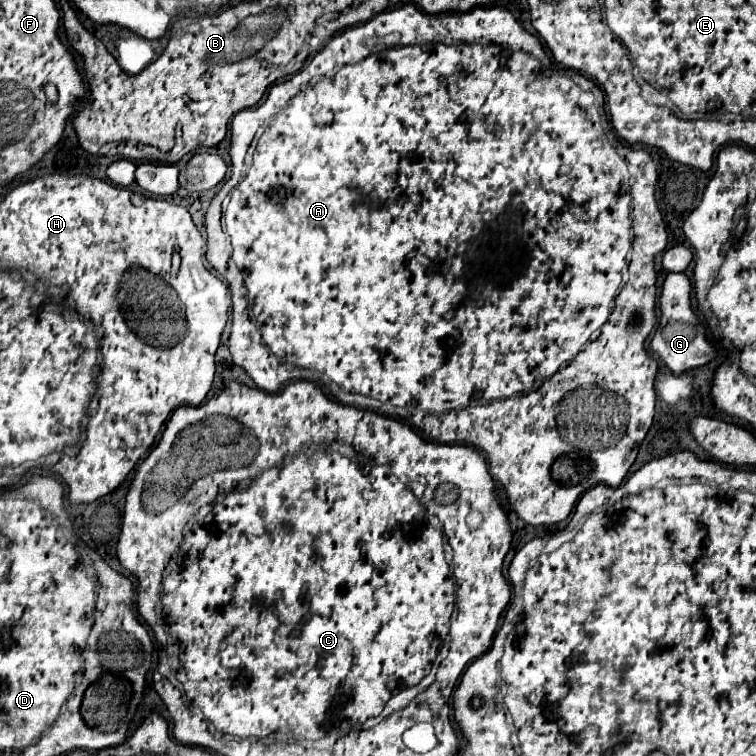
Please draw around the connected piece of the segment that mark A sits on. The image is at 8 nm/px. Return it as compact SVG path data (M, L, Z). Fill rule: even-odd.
M406 3L406 5L402 5L402 7L396 7L396 9L390 9L390 11L382 11L382 13L380 13L380 15L376 15L376 17L374 17L374 19L370 19L370 21L366 21L366 23L362 23L362 25L356 25L356 27L352 27L352 29L348 29L348 33L346 33L346 31L344 31L344 33L342 33L342 35L344 35L344 37L342 37L342 39L344 39L344 45L340 45L340 47L342 47L342 51L340 51L340 57L338 57L338 53L336 53L336 49L334 49L334 51L332 51L332 55L330 55L330 51L328 51L328 55L326 55L326 63L322 63L322 65L320 65L320 63L312 63L312 62L310 62L310 63L308 63L308 64L307 64L307 65L304 65L304 67L302 67L302 70L301 70L301 71L300 71L300 72L298 72L298 73L297 73L297 74L296 74L296 75L292 75L292 77L288 77L288 79L284 79L284 81L278 81L278 83L274 83L274 85L272 85L272 87L270 87L270 89L271 89L271 90L270 90L270 91L268 91L268 97L266 97L266 101L262 101L262 103L260 103L260 105L256 105L256 107L252 107L252 109L244 109L244 111L240 111L240 113L236 113L236 115L234 115L234 119L232 119L232 129L230 129L230 133L232 133L232 135L230 135L230 165L231 165L231 173L232 173L232 175L230 175L230 179L228 179L228 181L226 181L226 183L224 183L224 185L223 185L223 187L222 187L222 189L220 189L220 191L218 191L218 193L216 193L216 197L214 197L214 199L212 199L212 203L210 203L210 207L208 207L208 211L206 211L206 235L208 235L208 241L206 241L206 259L208 259L208 263L210 263L210 265L212 265L212 267L214 267L214 269L216 269L216 273L218 273L218 275L222 275L222 277L224 277L224 279L226 279L226 281L228 281L228 285L230 285L230 293L232 293L232 335L230 335L230 343L228 343L228 347L230 347L230 353L232 353L232 361L234 361L234 363L236 363L236 365L240 365L240 367L242 367L242 369L244 369L244 371L246 371L246 373L248 373L248 375L250 375L250 377L252 377L252 381L254 381L254 383L256 383L256 385L258 385L258 387L260 387L260 389L266 389L266 391L278 391L278 389L282 389L282 385L286 385L286 383L288 383L288 381L290 381L290 379L292 379L292 373L290 373L290 365L296 365L296 367L306 367L306 369L314 369L314 371L320 371L320 373L324 373L324 375L328 375L328 377L330 377L330 379L332 379L332 381L334 381L334 383L336 383L336 385L334 385L334 387L332 387L332 383L330 383L330 385L328 385L328 387L330 387L330 389L332 389L332 395L334 395L334 397L336 397L336 399L338 399L338 401L342 401L342 403L346 403L346 405L354 405L354 397L356 397L356 393L360 393L360 395L366 395L366 397L374 397L374 399L378 399L378 401L382 401L382 403L372 403L372 399L364 399L364 397L362 397L362 407L366 407L366 409L378 409L378 411L384 411L384 413L386 413L386 405L384 405L384 403L390 403L390 405L396 405L396 407L388 407L388 415L390 415L390 417L396 417L396 419L402 419L402 421L406 421L406 423L410 423L410 425L412 425L412 427L416 427L416 429L420 429L420 431L424 431L424 433L426 433L426 437L428 437L428 439L432 439L432 441L436 441L436 443L464 443L464 445L470 445L470 447L474 447L474 449L478 449L478 451L482 451L482 453L484 453L484 455L486 455L486 459L488 459L488 467L490 467L490 475L492 475L492 477L494 477L494 479L500 479L500 483L502 483L502 487L504 487L504 491L506 491L506 495L508 495L508 501L510 501L510 505L512 505L512 507L514 507L514 511L516 511L516 513L518 513L518 517L520 517L520 519L524 519L524 521L526 521L526 523L530 523L530 525L552 525L552 523L560 523L560 521L564 521L564 519L566 519L566 517L568 517L568 515L570 515L570 513L572 513L572 507L574 507L574 503L576 503L576 501L578 501L578 497L580 497L580 495L582 495L582 493L584 493L584 491L588 491L588 489L592 489L592 487L596 487L596 485L598 485L598 483L604 483L604 485L608 485L608 487L618 487L618 485L620 485L620 483L622 483L622 479L624 479L624 477L626 477L626 473L628 473L628 471L630 471L630 467L632 467L632 463L634 463L634 461L636 461L636 455L638 455L638 447L640 447L640 443L642 443L642 441L644 441L644 437L646 437L646 433L648 433L648 429L650 429L650 425L652 425L652 419L654 419L654 407L656 407L656 393L654 393L654 377L656 377L656 375L657 375L657 372L658 372L658 363L657 363L657 362L656 362L656 361L654 361L654 359L652 359L652 357L650 357L650 355L649 355L649 354L648 354L648 352L647 352L647 349L646 349L646 348L645 348L645 346L644 346L644 342L645 342L645 340L646 340L646 339L648 339L648 335L650 335L650 333L651 333L651 331L652 331L652 329L653 329L653 328L654 328L654 327L655 327L655 325L656 325L656 324L657 324L657 316L656 316L656 312L655 312L655 311L656 311L656 306L657 306L657 301L656 301L656 269L654 269L654 257L656 257L656 253L662 253L662 249L666 249L666 245L668 245L668 231L666 231L666 223L664 223L664 219L662 219L662 215L660 215L660 211L658 211L658 205L656 205L656 199L654 199L654 189L656 189L656 181L658 181L658 171L656 171L656 163L654 163L654 161L652 161L652 157L650 157L650 155L649 155L649 153L648 153L648 152L646 152L646 151L645 151L645 150L643 150L643 149L635 149L635 148L632 148L632 147L626 147L626 146L623 146L623 145L622 145L622 144L621 144L621 143L620 143L620 142L619 142L619 141L616 141L616 142L611 142L611 141L609 141L609 140L608 140L608 139L607 139L607 134L606 134L606 133L605 133L605 131L604 131L604 129L602 129L602 123L600 123L600 115L598 115L598 109L596 109L596 105L594 105L594 95L592 95L592 93L590 93L590 91L582 91L582 89L580 89L580 87L578 87L578 85L576 85L576 83L574 83L574 81L572 81L572 79L570 79L570 77L564 77L564 75L560 75L560 73L554 73L554 71L552 71L552 63L550 63L550 58L549 58L549 57L548 57L548 55L546 55L546 51L544 51L544 47L542 47L542 43L540 43L540 39L538 39L538 37L534 37L534 35L532 35L532 33L528 33L528 31L526 31L526 29L524 29L524 27L522 27L522 25L520 25L520 23L518 23L518 21L516 21L516 19L514 19L514 17L512 17L512 13L510 13L510 11L508 11L508 9L504 9L504 7L476 7L476 9L474 9L474 11L468 11L468 13L448 13L448 15L428 15L428 13L424 13L424 11L422 11L422 9L418 9L418 7L414 7L414 5L412 5L412 3ZM350 51L352 51L352 55L360 55L360 57L362 57L362 61L360 61L360 63L358 63L358 61L352 61L352 59L350 59ZM280 127L296 127L296 131L280 131ZM230 189L232 189L232 195L230 195L230 203L228 203L228 207L226 207L226 211L223 211L223 210L222 210L222 203L223 203L223 201L224 201L224 198L225 198L225 197L226 197L226 195L228 195L228 191L230 191ZM614 293L618 293L618 297L616 297L616 307L614 307L614 311L612 311L612 313L610 313L610 317L608 317L608 309L610 309L610 303L612 303L612 301L614 301ZM538 380L542 380L542 387L538 387L538 389L534 389L534 391L532 391L532 388L533 388L533 386L534 386L534 384L535 384L535 383L536 383L536 382L537 382L537 381L538 381ZM344 393L348 393L348 395L350 395L350 397L348 397L348 399L344 399Z

